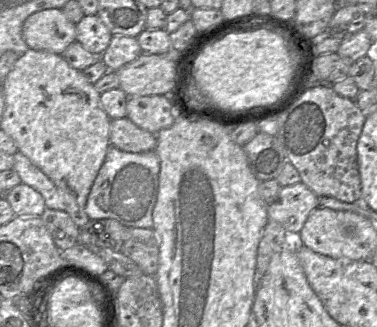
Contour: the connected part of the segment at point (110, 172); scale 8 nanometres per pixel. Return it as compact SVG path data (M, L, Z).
M110 144L88 195L86 214L91 220L115 219L129 228L153 229L152 212L157 200L159 172L160 161L155 150L132 153Z

